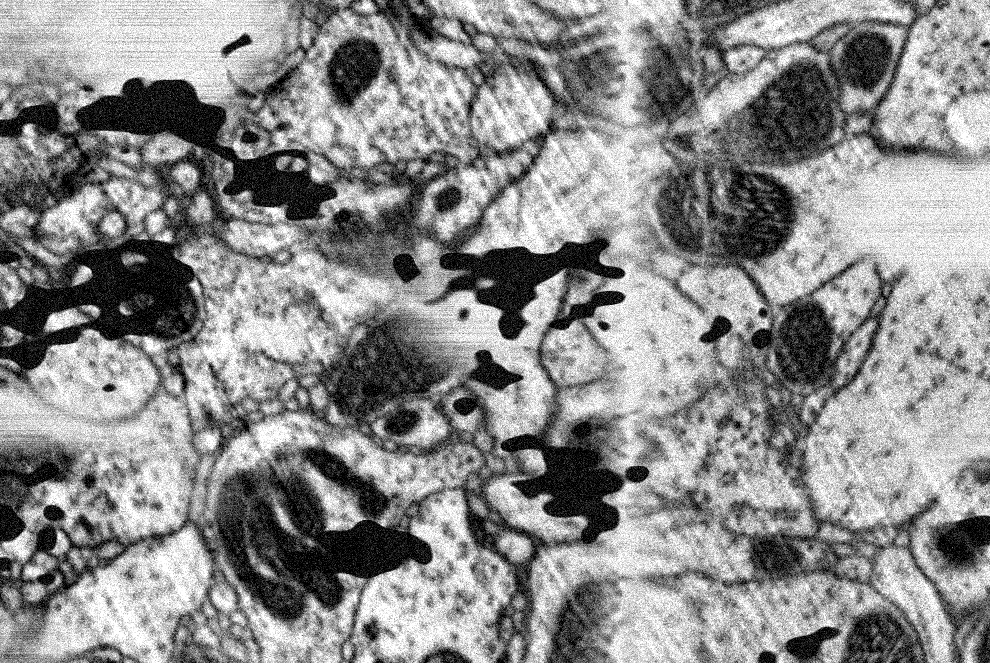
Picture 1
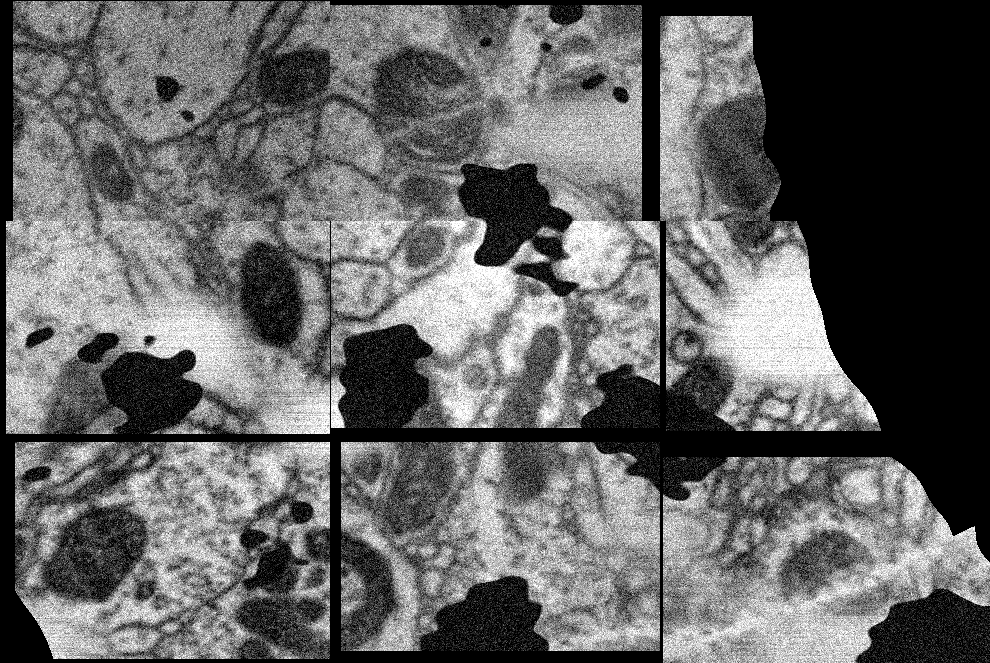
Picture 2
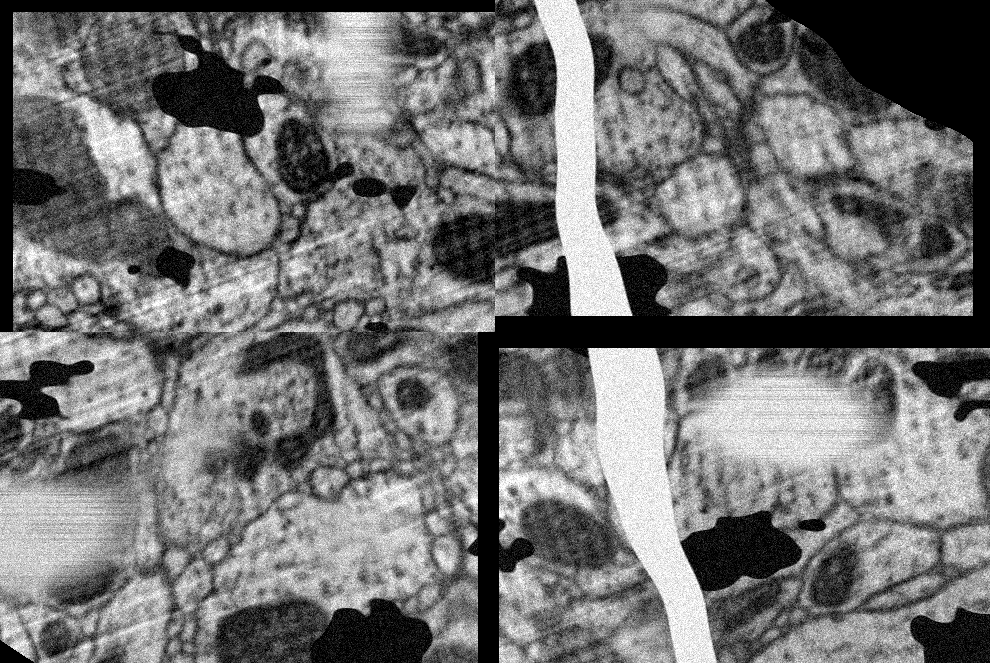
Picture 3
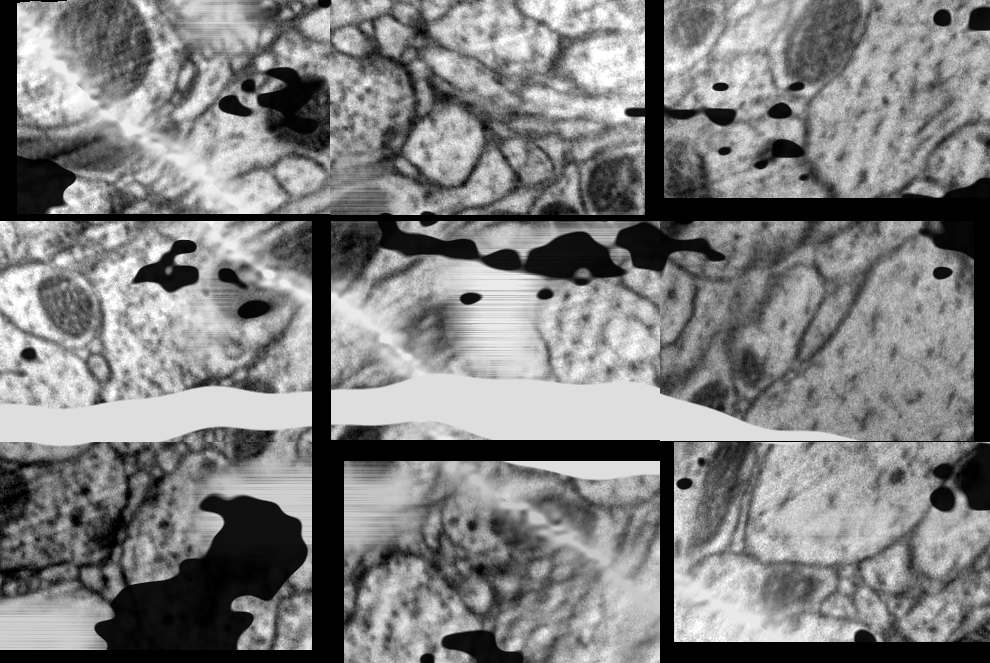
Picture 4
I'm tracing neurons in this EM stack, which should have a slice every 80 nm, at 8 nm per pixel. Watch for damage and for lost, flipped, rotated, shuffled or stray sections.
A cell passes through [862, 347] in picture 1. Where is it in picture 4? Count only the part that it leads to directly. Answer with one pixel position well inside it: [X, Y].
[835, 308]

